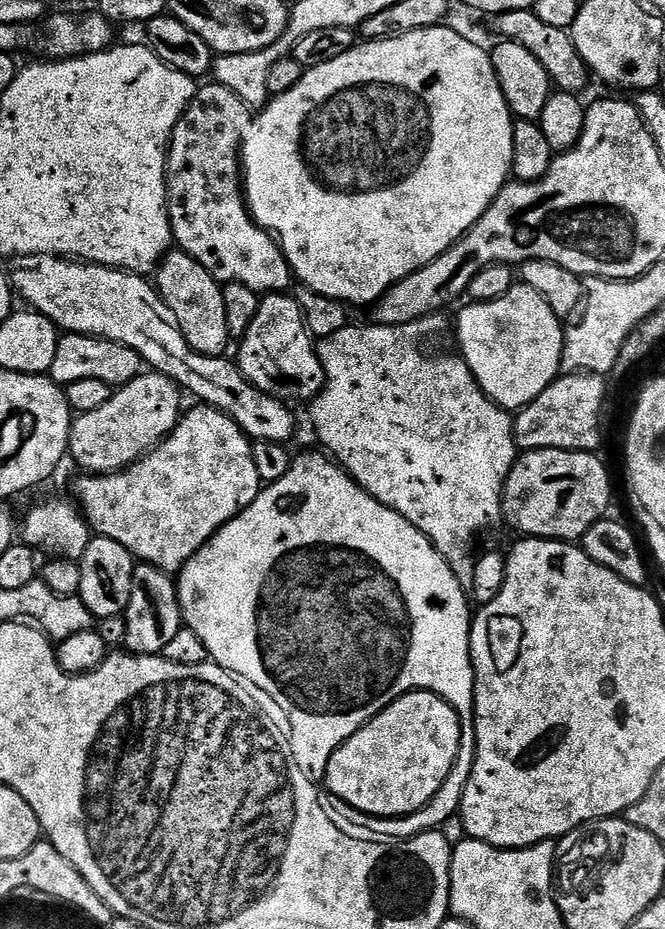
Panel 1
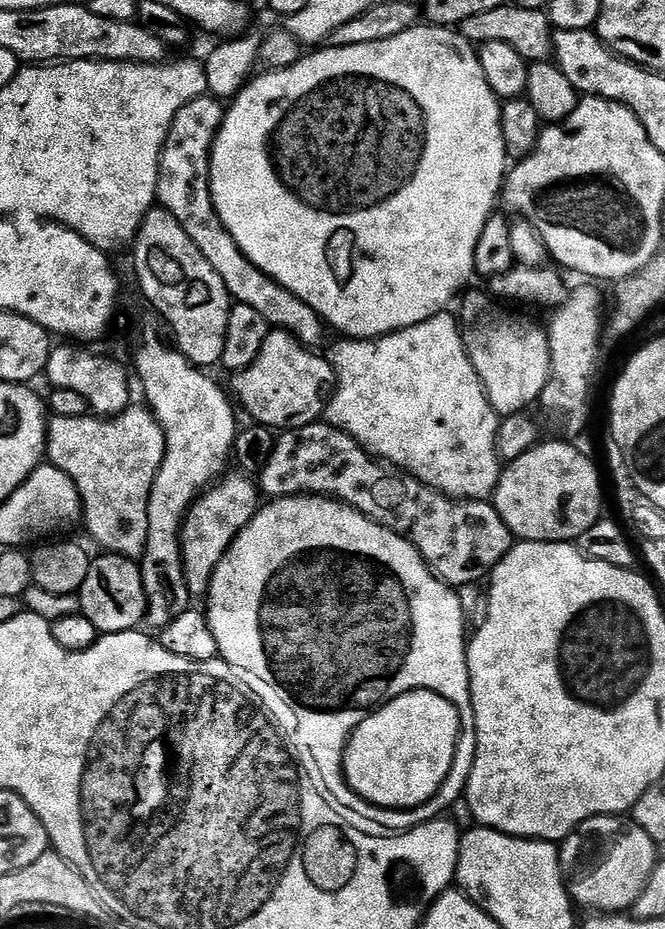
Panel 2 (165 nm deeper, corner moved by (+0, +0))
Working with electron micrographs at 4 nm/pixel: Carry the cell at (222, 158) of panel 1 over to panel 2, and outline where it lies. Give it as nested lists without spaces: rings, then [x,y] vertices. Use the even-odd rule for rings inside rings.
[[[205,94],[194,98],[194,102],[186,102],[182,110],[174,118],[170,126],[170,134],[164,143],[160,155],[160,173],[156,198],[159,207],[174,214],[178,218],[178,226],[190,234],[194,246],[202,250],[206,262],[214,266],[214,274],[222,278],[229,297],[237,304],[245,304],[258,310],[262,318],[276,330],[292,333],[300,339],[301,344],[316,346],[320,335],[326,332],[320,315],[306,306],[290,290],[286,290],[274,278],[270,278],[234,242],[234,238],[226,230],[222,218],[218,218],[218,210],[212,201],[212,183],[210,182],[210,166],[212,165],[212,148],[216,145],[216,136],[224,125],[226,108],[217,97]]]

